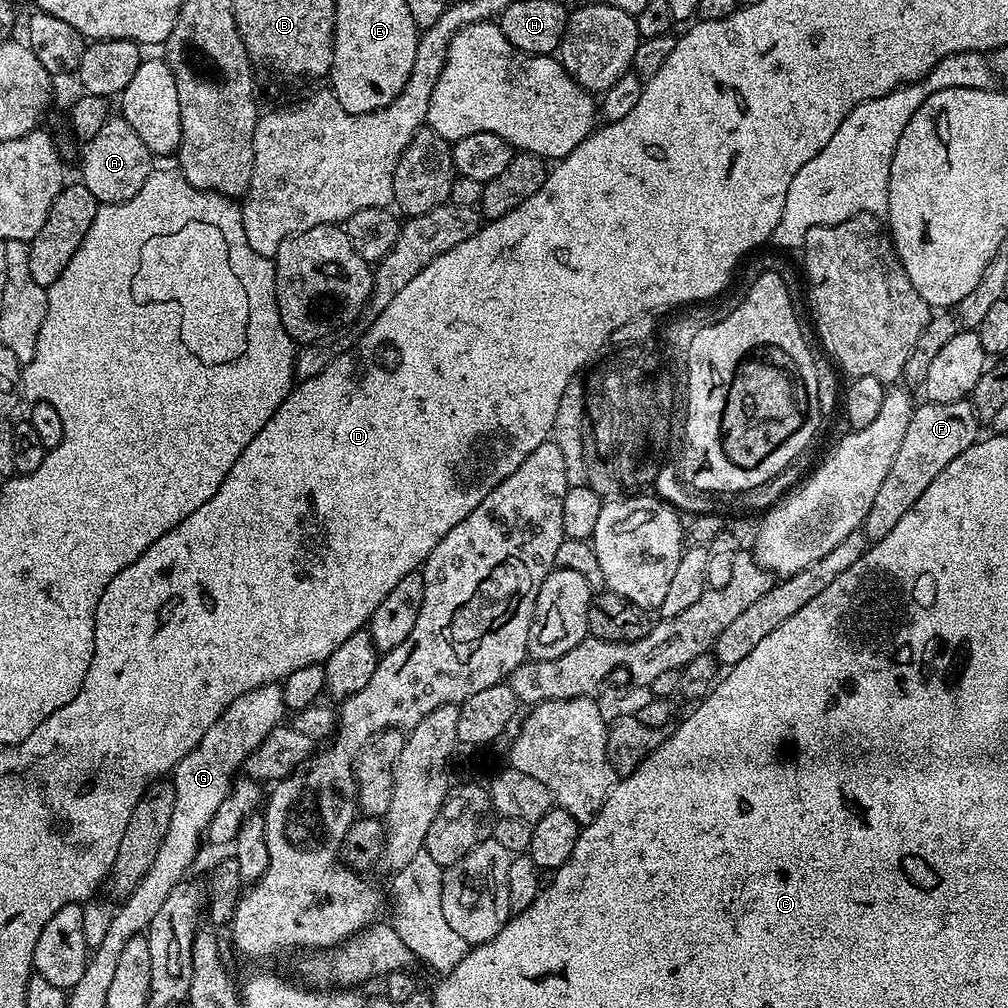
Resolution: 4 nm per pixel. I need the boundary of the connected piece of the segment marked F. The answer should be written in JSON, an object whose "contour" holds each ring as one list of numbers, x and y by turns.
{"contour":[[968,400,937,404,923,403,917,403,913,407,912,417,906,426,906,434,902,438,902,446,898,446,898,454,894,454,894,462,890,462,890,471,886,474,886,479,883,480,874,498,874,506,870,506,870,514,866,514,864,519,862,531,869,541,875,542,886,538,886,534,890,534,890,530,894,530,896,523,902,519,902,514,906,514,906,510,910,510,910,506,914,506,914,502,922,498,922,494,930,487,930,482,934,482,934,478,938,478,938,474,942,474,942,470,946,470,946,466,950,466,950,462,958,458,958,454,970,450,970,446,976,443,981,435,981,421,977,417,976,409]]}

